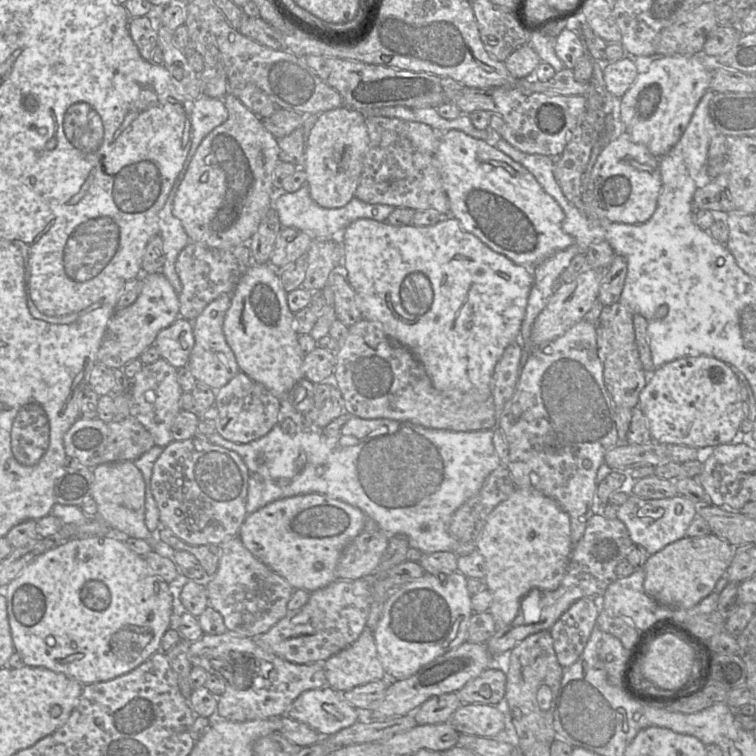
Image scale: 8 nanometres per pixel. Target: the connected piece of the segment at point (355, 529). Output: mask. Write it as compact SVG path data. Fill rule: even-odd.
M310 493L276 500L248 514L238 537L263 564L283 577L294 589L312 593L336 581L336 567L345 547L364 531L366 514L358 507L329 496Z

